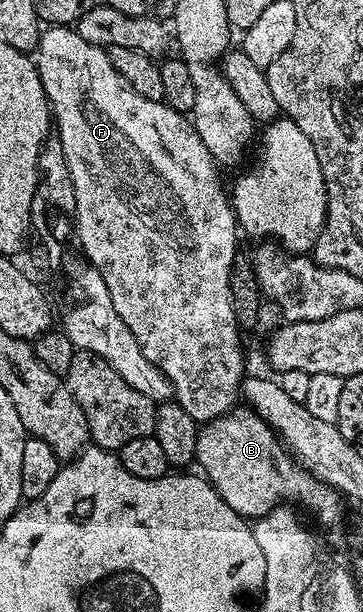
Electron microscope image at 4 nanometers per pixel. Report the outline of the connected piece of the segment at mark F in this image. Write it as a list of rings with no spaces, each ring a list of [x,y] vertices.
[[[50,26],[43,31],[38,39],[36,49],[36,63],[40,82],[46,91],[46,97],[50,103],[53,123],[56,125],[56,138],[62,143],[64,158],[68,162],[68,174],[72,178],[72,186],[76,186],[76,240],[82,243],[86,251],[89,263],[104,278],[104,286],[108,286],[108,294],[112,297],[112,306],[116,306],[116,314],[132,330],[136,342],[140,342],[140,350],[144,350],[144,358],[152,362],[168,378],[168,382],[174,387],[173,399],[192,418],[199,422],[215,420],[225,416],[235,407],[234,399],[239,399],[240,389],[247,371],[246,364],[242,361],[242,336],[238,324],[237,314],[234,313],[232,290],[230,289],[231,275],[236,268],[234,263],[234,251],[238,248],[238,232],[240,225],[234,214],[234,205],[228,199],[228,194],[222,190],[222,184],[218,181],[219,165],[204,146],[200,134],[195,132],[193,123],[183,113],[175,108],[169,108],[160,100],[140,98],[120,74],[116,74],[116,68],[110,61],[110,53],[105,48],[92,46],[92,42],[84,42],[80,34],[70,26]]]

